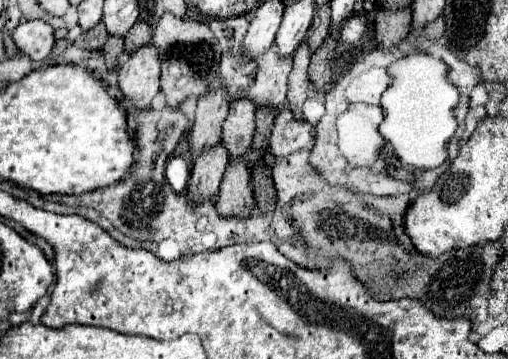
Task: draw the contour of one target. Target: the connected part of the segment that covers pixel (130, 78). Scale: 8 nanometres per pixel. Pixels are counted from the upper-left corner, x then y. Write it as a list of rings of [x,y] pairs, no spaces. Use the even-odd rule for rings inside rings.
[[[147,44],[147,48],[137,48],[137,52],[131,52],[129,60],[121,64],[119,68],[119,88],[125,98],[129,98],[137,108],[149,108],[153,96],[159,92],[159,60],[157,50],[153,44]]]

